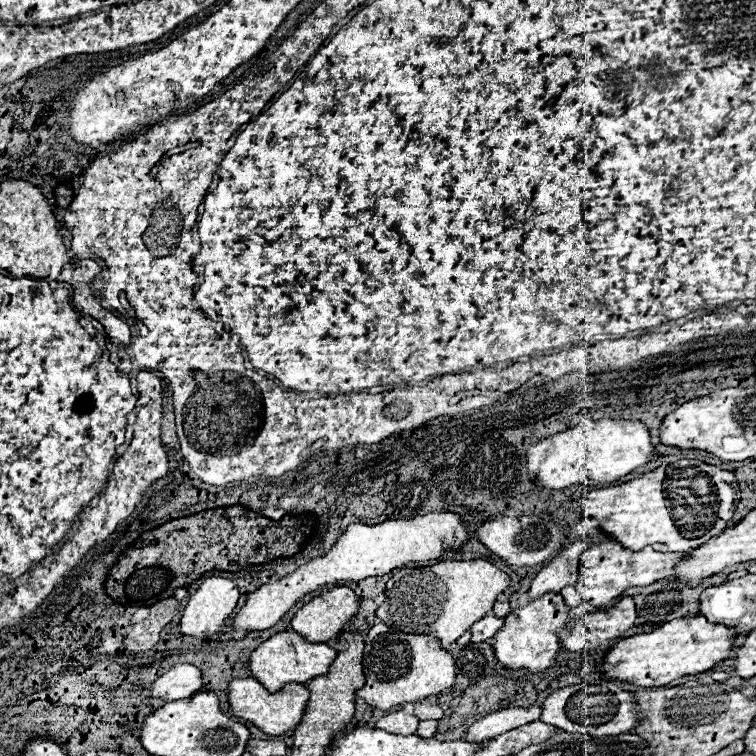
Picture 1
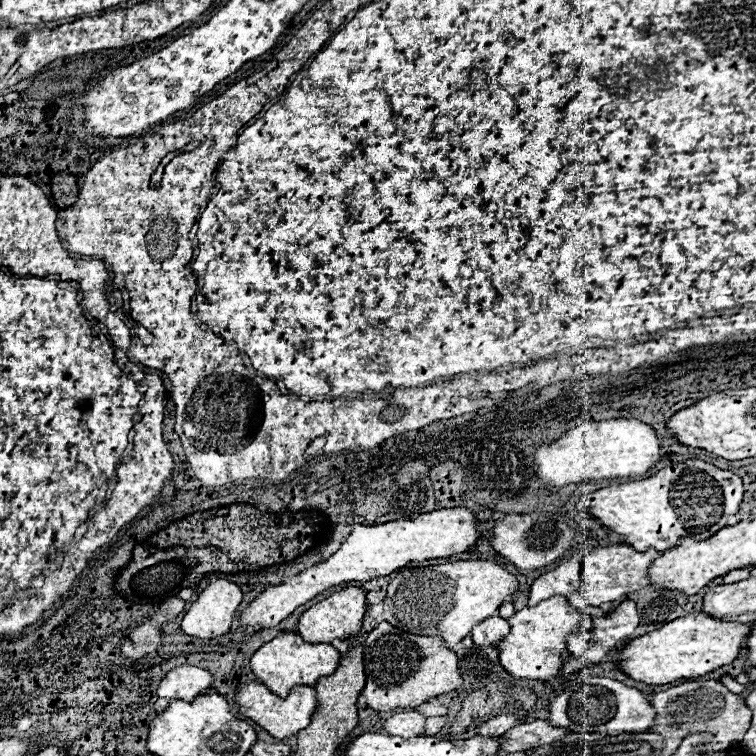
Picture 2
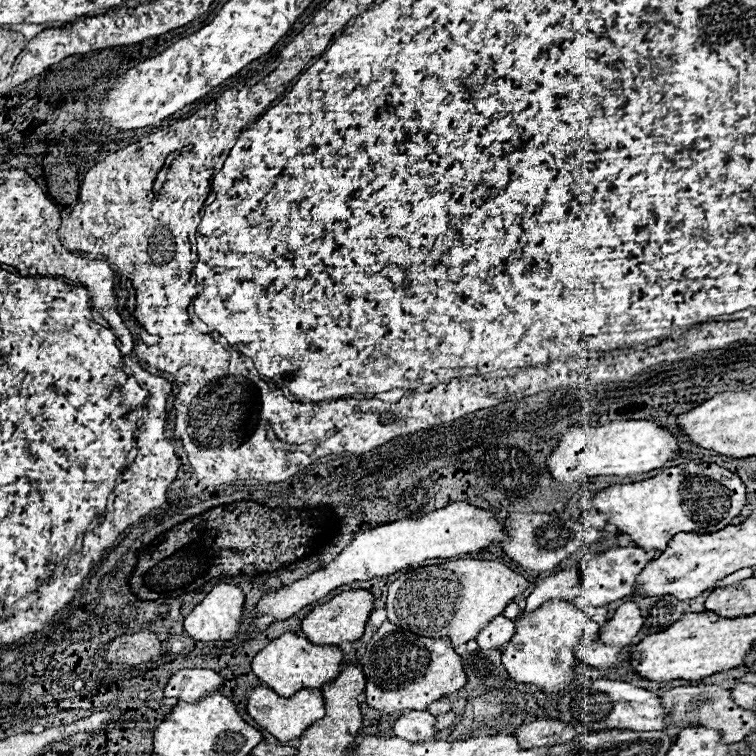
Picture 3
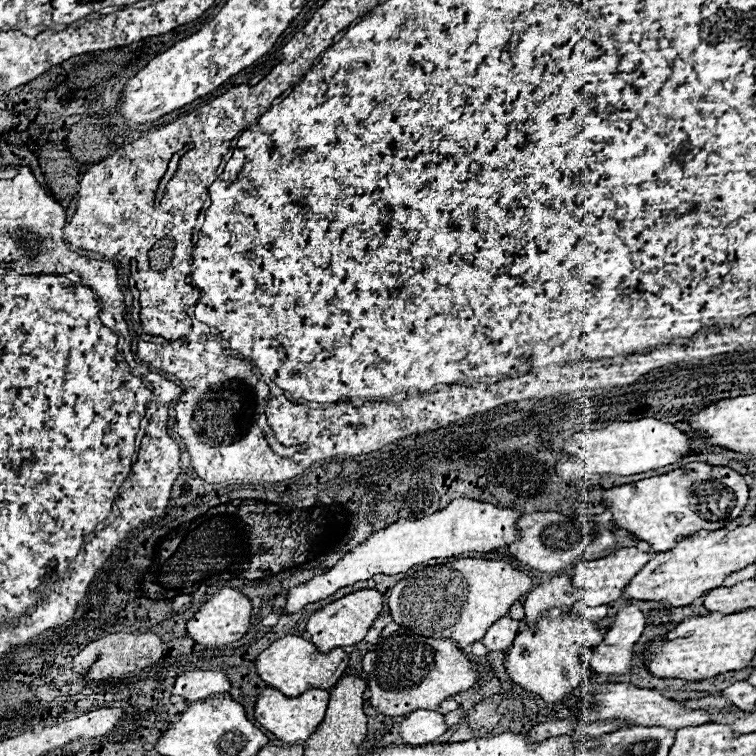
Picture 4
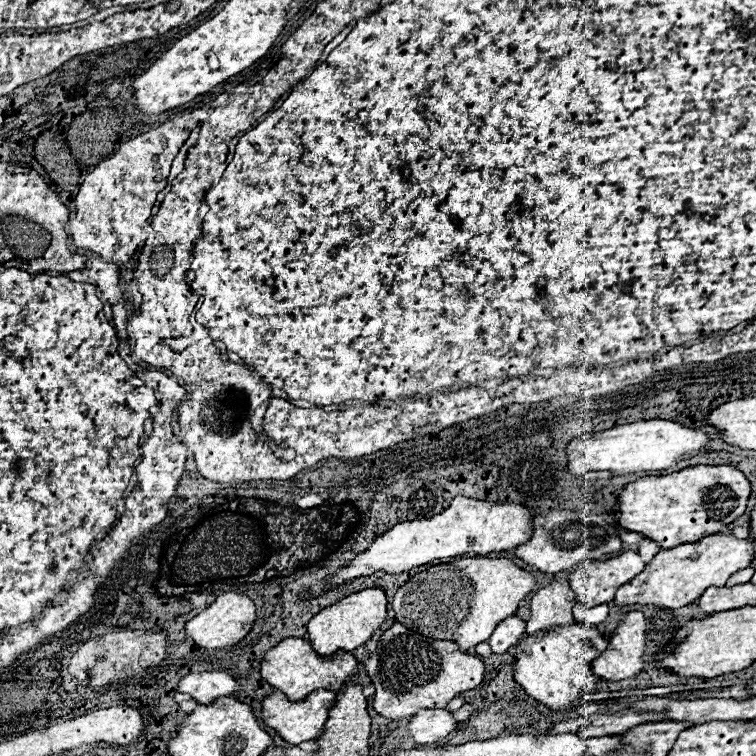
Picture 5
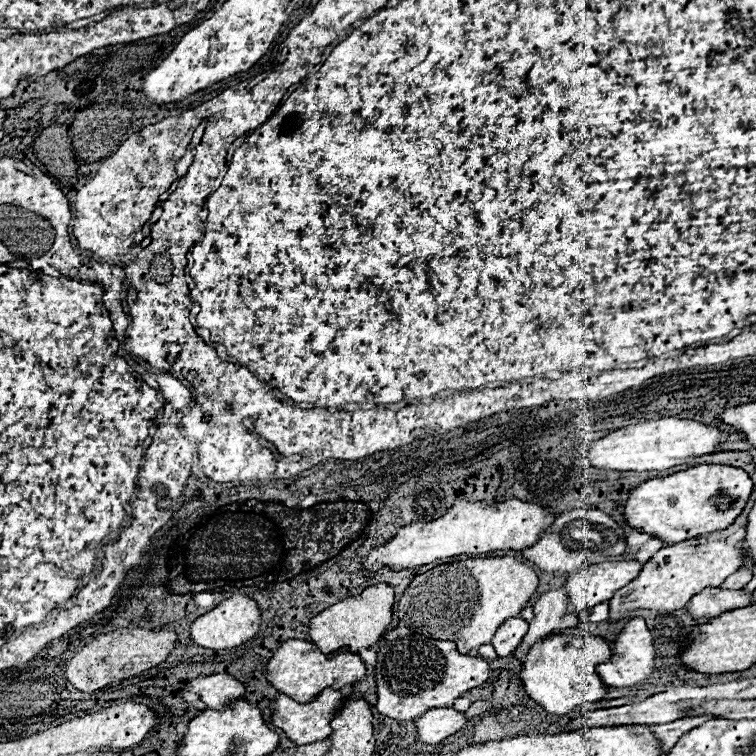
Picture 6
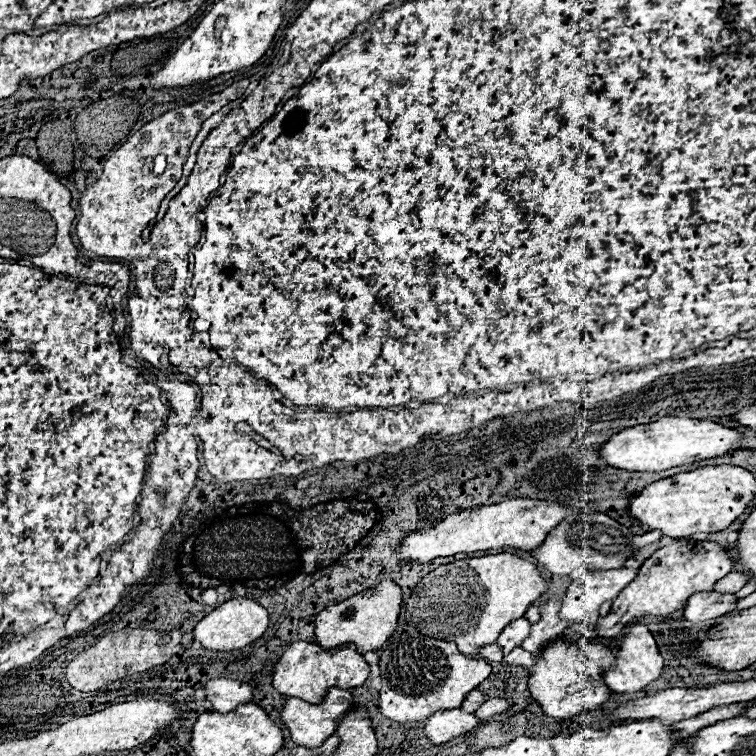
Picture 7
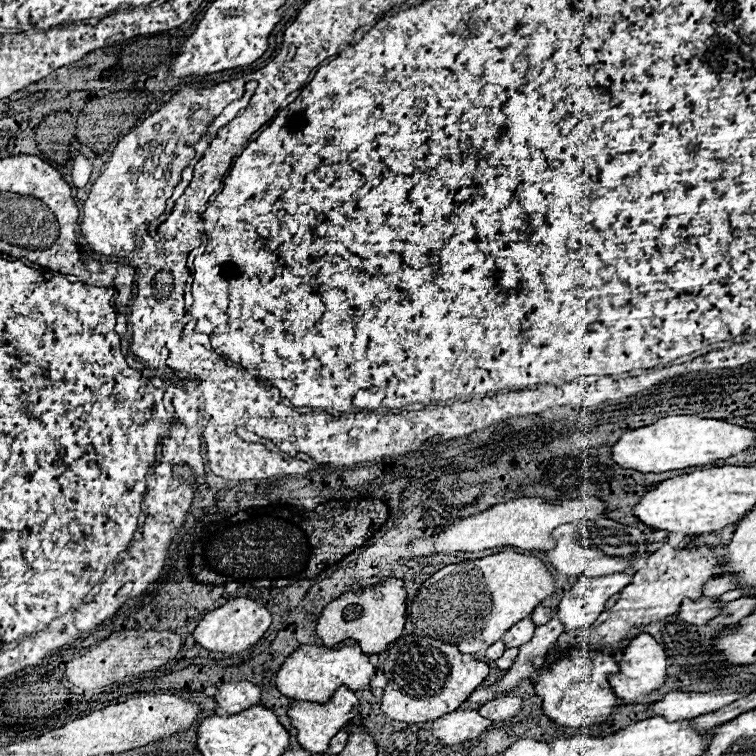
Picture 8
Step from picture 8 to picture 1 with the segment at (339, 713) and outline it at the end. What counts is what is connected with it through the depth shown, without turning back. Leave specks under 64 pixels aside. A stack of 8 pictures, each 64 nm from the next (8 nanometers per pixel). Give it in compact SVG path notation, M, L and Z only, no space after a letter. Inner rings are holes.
M234 678L230 684L228 684L228 710L242 718L242 720L248 720L252 722L256 728L260 728L262 732L266 734L272 734L272 736L280 736L288 730L294 730L304 714L304 708L306 708L306 702L308 702L308 690L302 686L302 684L296 684L296 682L290 682L286 684L282 690L278 692L268 692L258 680L254 678Z

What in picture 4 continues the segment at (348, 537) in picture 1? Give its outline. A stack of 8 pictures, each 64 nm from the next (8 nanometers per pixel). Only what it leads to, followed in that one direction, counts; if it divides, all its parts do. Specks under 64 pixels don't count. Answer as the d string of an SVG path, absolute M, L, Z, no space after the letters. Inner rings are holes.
M456 498L446 508L426 518L418 518L418 520L400 518L398 522L368 536L362 544L358 544L342 560L338 560L328 572L314 576L304 584L294 586L286 594L286 604L280 608L280 614L294 614L302 610L306 604L328 598L338 588L350 586L360 580L368 580L374 574L392 576L392 574L406 572L412 566L418 566L432 558L452 558L464 552L486 554L496 548L504 548L518 540L518 530L516 530L518 518L520 514L512 508L498 508L498 506L482 504L470 498Z

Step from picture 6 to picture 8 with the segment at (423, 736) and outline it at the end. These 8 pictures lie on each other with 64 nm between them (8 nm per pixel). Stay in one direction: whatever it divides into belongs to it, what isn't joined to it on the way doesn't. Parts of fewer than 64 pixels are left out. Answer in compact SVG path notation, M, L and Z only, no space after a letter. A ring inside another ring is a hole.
M454 710L452 714L444 714L432 720L430 730L442 744L462 744L466 740L480 738L492 726L488 718L482 718L478 712Z

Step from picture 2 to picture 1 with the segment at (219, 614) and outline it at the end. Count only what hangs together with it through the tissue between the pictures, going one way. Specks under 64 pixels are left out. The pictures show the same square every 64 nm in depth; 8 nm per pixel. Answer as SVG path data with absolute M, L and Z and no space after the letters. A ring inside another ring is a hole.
M218 576L206 578L188 598L180 618L180 632L196 638L218 634L236 608L238 598L240 592L232 580Z

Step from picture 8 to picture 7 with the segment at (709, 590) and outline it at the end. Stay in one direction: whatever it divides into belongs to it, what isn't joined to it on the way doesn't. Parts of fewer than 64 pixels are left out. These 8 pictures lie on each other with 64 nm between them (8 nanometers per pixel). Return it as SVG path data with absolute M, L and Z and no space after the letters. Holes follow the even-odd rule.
M730 572L728 576L724 576L716 586L714 590L722 590L722 592L738 592L742 586L746 586L750 580L748 574L744 572Z

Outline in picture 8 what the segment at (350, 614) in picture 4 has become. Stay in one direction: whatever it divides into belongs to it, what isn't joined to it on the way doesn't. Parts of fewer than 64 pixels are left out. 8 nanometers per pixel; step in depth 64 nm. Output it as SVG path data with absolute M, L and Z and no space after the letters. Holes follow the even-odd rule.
M388 578L376 586L364 588L362 592L346 592L334 602L330 602L318 620L316 634L326 648L334 644L354 638L364 654L378 654L388 648L390 642L402 636L406 622L406 590L400 580Z

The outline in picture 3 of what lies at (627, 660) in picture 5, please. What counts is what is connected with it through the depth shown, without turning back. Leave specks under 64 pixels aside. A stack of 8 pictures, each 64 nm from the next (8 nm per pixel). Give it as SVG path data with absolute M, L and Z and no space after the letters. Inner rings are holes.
M634 602L622 604L612 620L608 620L596 642L580 642L576 646L576 656L596 668L608 668L618 662L618 654L632 642L632 638L642 628L642 616Z

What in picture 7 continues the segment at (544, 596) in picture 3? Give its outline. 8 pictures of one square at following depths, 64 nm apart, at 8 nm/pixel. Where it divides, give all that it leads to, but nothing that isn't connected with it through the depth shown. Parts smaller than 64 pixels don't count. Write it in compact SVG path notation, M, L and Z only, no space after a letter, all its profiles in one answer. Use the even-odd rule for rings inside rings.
M550 598L540 606L540 620L532 624L530 636L520 644L524 650L528 652L540 652L548 640L554 640L558 634L562 634L568 626L572 626L572 622L566 622L558 616L562 606L562 598Z

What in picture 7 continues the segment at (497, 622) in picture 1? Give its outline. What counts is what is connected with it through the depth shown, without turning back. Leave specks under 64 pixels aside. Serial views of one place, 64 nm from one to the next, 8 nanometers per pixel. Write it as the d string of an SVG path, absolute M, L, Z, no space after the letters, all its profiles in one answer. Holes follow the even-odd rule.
M518 618L514 622L510 622L502 632L500 632L500 638L496 640L496 644L502 648L504 656L520 646L520 642L524 642L524 638L530 634L530 622L526 618Z

